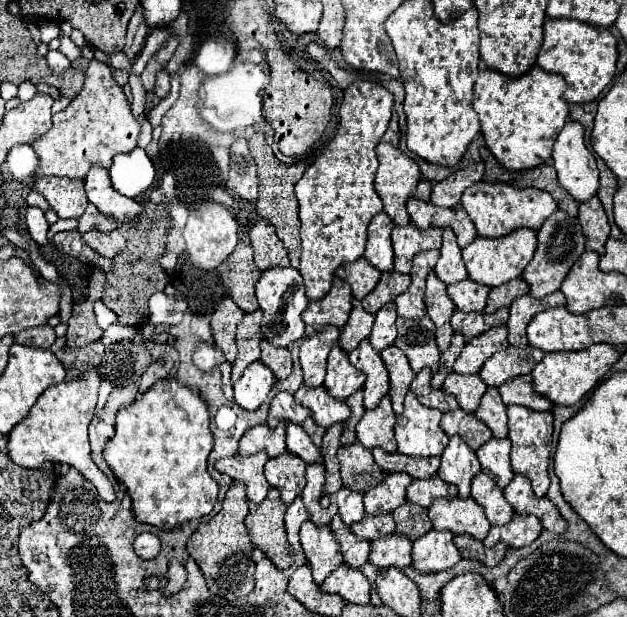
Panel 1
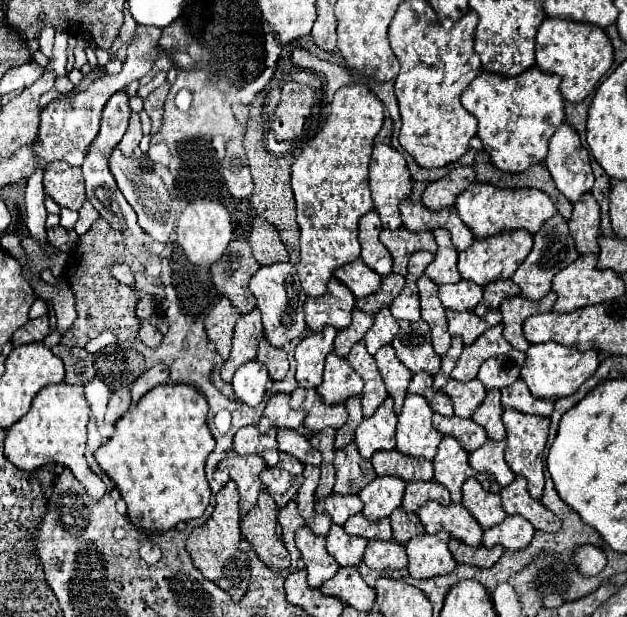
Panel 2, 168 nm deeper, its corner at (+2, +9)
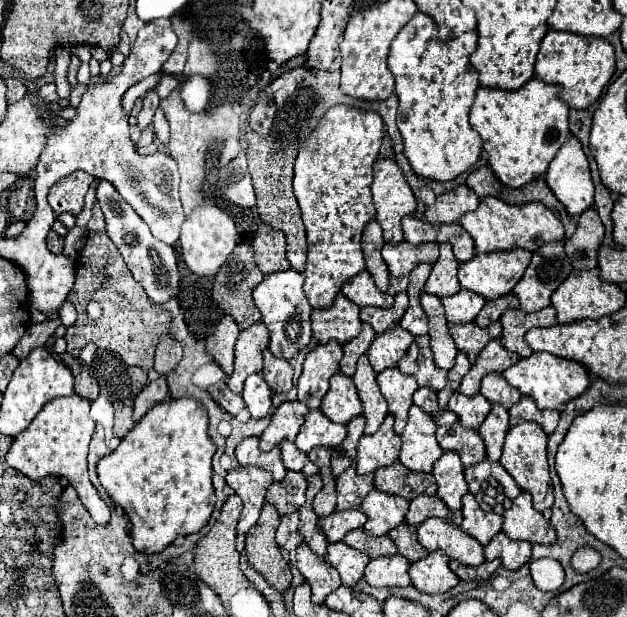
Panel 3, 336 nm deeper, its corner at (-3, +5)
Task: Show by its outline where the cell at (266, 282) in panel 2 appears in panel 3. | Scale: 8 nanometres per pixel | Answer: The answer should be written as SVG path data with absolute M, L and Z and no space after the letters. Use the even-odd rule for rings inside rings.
M283 270L283 272L273 272L263 278L263 282L253 290L253 300L255 306L263 314L263 322L269 328L269 350L277 358L293 358L303 346L309 344L311 340L311 304L307 296L303 294L303 274L295 270Z

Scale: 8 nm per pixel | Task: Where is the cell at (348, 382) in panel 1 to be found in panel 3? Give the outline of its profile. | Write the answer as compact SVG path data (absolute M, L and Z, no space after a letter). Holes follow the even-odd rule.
M337 372L329 382L329 392L321 402L321 412L339 424L347 424L353 416L359 416L363 410L363 402L357 396L355 384L351 376Z

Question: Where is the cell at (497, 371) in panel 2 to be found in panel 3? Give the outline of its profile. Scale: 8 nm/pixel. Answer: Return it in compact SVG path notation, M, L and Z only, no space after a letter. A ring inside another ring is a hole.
M491 372L481 380L481 394L491 402L491 404L503 404L505 408L511 408L519 398L519 390L515 390L507 380L503 378L501 372Z

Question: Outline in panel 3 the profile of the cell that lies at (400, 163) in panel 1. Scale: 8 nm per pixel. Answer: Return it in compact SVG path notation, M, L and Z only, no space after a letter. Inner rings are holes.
M377 160L373 164L373 176L371 192L383 238L389 244L399 244L403 242L401 218L415 212L415 196L395 160Z

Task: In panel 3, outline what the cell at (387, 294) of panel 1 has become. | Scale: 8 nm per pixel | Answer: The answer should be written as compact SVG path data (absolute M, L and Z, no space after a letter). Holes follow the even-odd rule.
M399 292L395 296L395 304L391 308L361 308L361 320L371 324L375 332L385 332L395 326L407 310L407 292Z

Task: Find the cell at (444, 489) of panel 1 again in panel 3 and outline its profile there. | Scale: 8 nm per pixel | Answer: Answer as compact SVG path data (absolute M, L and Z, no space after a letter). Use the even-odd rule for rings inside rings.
M419 494L411 500L411 506L409 506L409 512L405 516L405 520L409 524L421 524L425 522L427 518L431 516L437 516L437 518L443 518L443 520L449 520L451 524L461 524L463 522L463 514L457 510L447 510L445 502L435 494L435 496L427 496L427 494Z

